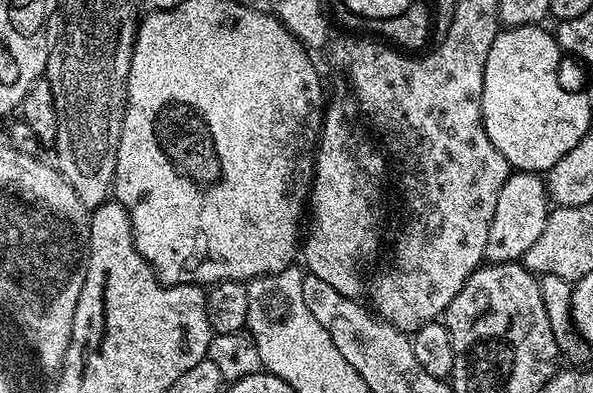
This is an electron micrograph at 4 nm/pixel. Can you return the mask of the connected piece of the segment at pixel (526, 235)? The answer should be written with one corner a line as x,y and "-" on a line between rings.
536,173
509,174
502,193
498,193
498,205
494,209
494,221
490,221
490,237
486,237
484,257
488,263
515,263
523,260
526,249
538,241
542,229
546,229
550,200
545,180

